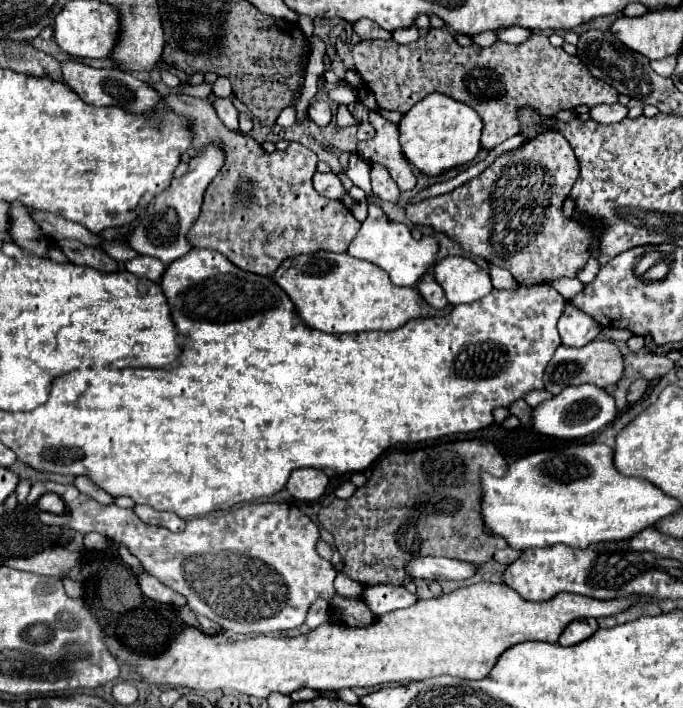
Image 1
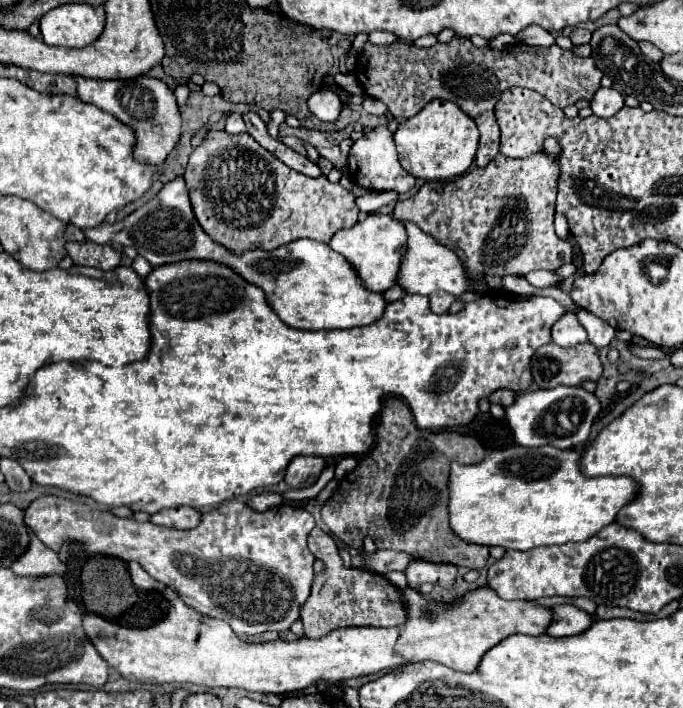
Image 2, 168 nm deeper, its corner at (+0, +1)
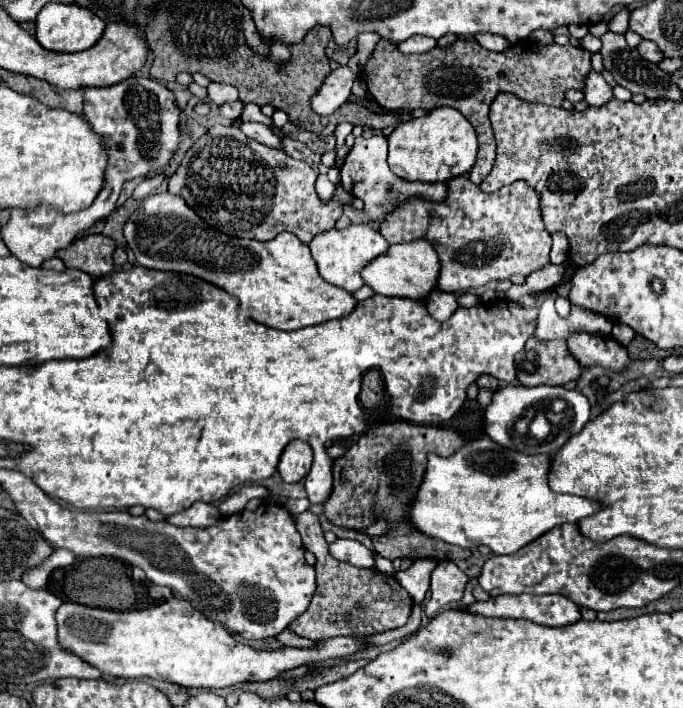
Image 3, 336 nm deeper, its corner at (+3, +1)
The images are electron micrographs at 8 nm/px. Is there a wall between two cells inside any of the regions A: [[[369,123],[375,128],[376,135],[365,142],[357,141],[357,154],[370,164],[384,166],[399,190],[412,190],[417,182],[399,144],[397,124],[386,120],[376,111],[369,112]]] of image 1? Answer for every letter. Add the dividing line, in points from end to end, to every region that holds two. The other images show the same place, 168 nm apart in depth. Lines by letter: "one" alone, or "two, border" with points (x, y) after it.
A: one

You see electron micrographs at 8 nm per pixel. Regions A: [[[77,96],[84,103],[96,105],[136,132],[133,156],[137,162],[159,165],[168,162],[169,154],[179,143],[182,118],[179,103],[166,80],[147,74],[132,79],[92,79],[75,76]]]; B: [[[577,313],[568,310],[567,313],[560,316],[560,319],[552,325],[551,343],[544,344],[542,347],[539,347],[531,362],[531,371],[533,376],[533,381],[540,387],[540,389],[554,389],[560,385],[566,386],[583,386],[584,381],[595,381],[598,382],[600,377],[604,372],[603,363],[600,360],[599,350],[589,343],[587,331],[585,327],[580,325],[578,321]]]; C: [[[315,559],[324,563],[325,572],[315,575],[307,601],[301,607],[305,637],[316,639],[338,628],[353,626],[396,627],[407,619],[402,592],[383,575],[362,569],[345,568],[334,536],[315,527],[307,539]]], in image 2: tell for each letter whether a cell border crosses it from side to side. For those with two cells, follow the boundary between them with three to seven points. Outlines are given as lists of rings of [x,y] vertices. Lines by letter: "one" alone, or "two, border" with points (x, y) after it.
A: one
B: two, border (587, 341), (571, 346), (560, 346), (551, 342)
C: one

